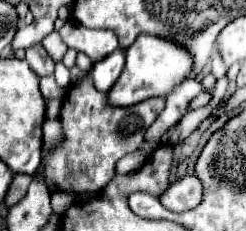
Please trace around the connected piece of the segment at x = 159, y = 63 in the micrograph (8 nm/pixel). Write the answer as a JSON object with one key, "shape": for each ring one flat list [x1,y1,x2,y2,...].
{"shape":[[141,33,137,41,133,41,133,45,127,49,127,63,119,81,109,91,109,103,129,107,141,103,143,99,165,97,187,79,189,69,193,69,193,57,189,57,189,53,181,49,181,45,173,45,173,41,163,41,163,37,157,35]]}

